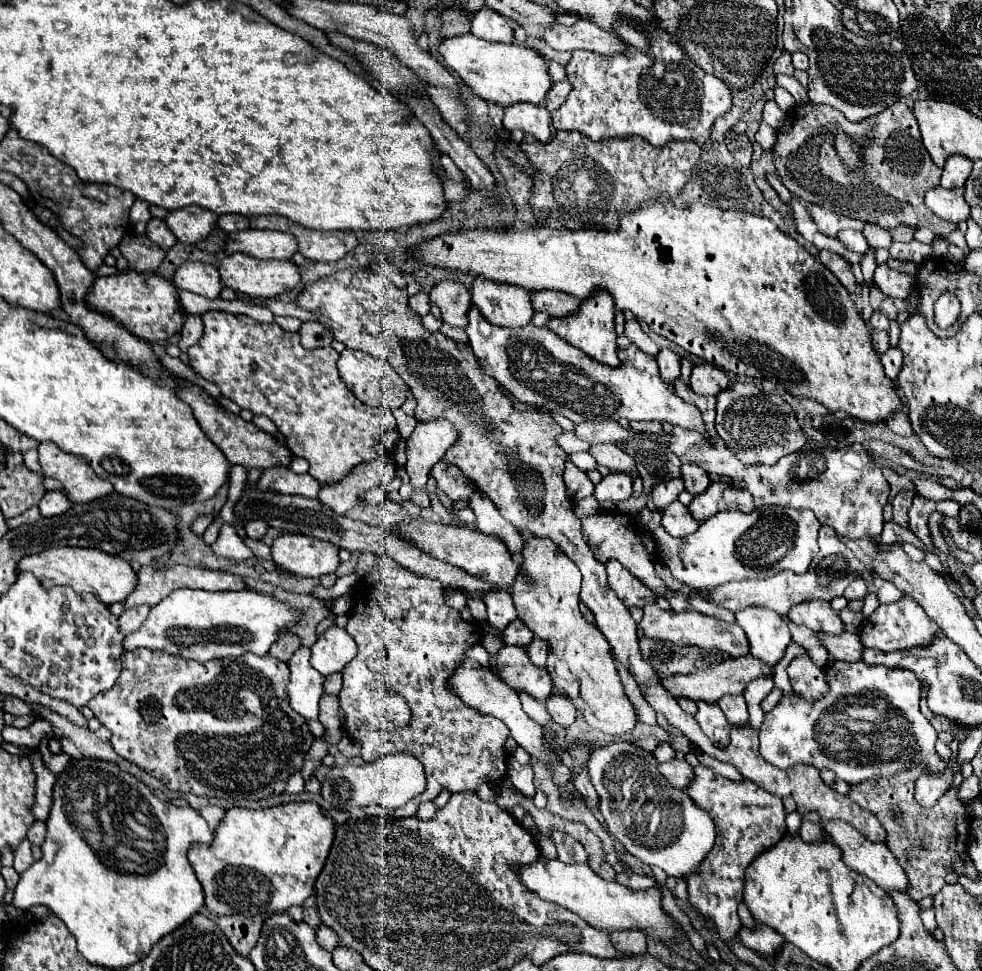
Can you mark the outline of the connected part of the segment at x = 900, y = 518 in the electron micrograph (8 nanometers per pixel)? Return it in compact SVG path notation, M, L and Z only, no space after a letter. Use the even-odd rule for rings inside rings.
M901 491L891 503L893 503L893 521L901 527L907 527L907 511L911 507L915 491Z

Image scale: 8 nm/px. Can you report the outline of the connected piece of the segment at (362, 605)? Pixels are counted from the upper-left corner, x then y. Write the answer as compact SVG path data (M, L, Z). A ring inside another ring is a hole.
M377 557L373 571L359 581L355 595L355 607L345 629L357 643L357 655L343 669L343 689L339 693L339 705L345 711L345 729L361 743L361 757L365 761L375 761L391 753L409 753L423 763L427 777L427 789L405 807L389 809L389 817L415 815L417 805L435 799L443 787L457 793L475 791L483 783L497 785L503 781L507 777L505 741L509 737L509 729L495 717L483 715L465 705L447 683L465 659L465 651L481 641L479 625L463 621L455 609L445 605L443 585L439 581L413 575L389 557ZM389 691L399 691L407 699L411 707L411 723L407 727L393 727L389 719Z

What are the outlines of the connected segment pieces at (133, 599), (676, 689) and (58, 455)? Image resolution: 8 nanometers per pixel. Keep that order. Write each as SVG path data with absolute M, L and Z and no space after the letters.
M175 565L169 569L155 569L155 567L141 567L137 573L137 587L135 591L127 597L127 607L137 607L147 603L149 607L157 605L161 599L165 599L171 591L181 589L181 587L191 587L191 589L205 589L205 591L241 591L247 589L245 581L237 575L231 575L227 571L211 571L203 567L187 567L187 565Z
M739 657L739 659L725 659L717 665L709 665L707 669L699 669L695 673L689 675L673 675L673 677L661 677L661 685L665 689L669 689L669 693L679 699L679 697L689 697L693 701L707 701L707 703L717 703L723 695L741 695L747 687L747 683L751 683L757 677L763 675L773 675L773 669L765 669L765 665L761 665L761 661L757 661L755 657Z
M39 445L39 463L45 477L53 477L63 485L63 493L71 503L95 501L115 491L109 481L101 481L89 469L87 461L77 461L77 457L61 453L57 445Z

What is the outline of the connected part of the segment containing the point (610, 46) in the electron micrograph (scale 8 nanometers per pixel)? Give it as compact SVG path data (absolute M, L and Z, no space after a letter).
M577 21L571 27L565 25L549 25L545 27L541 39L553 47L555 51L575 51L575 49L587 49L601 55L613 55L625 49L625 43L619 37L613 37L611 33L605 33L591 21Z

